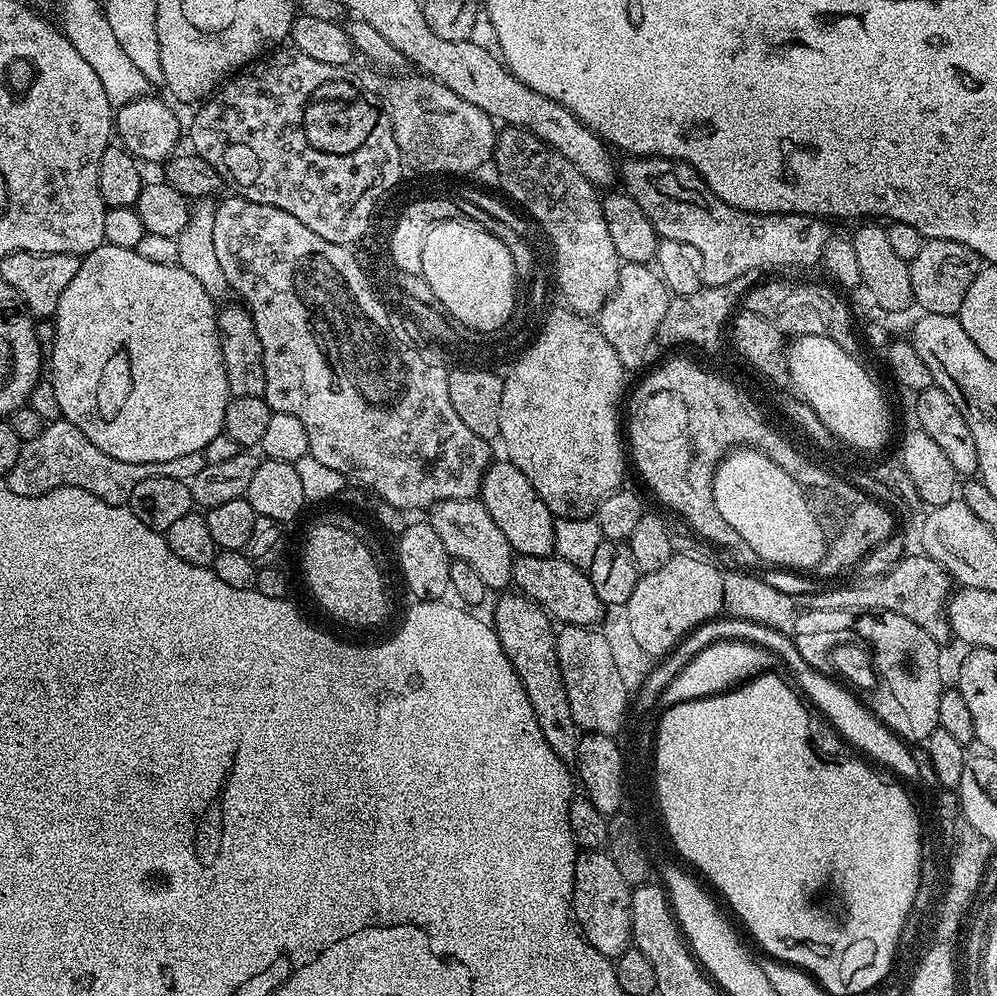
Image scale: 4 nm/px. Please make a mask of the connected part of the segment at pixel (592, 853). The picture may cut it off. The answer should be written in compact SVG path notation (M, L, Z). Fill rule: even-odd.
M584 850L576 857L572 879L572 914L584 936L609 958L621 956L632 942L632 889L633 885L622 878L614 858L604 850Z

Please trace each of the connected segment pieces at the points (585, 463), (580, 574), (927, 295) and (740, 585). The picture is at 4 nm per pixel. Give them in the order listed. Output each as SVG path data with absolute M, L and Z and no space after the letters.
M556 312L552 320L548 320L548 328L544 328L544 336L540 336L540 344L534 348L525 347L519 355L515 357L516 365L508 372L508 377L503 377L502 386L502 410L500 411L500 434L499 443L504 443L503 455L526 478L530 478L530 486L538 490L542 502L552 511L553 517L561 520L582 520L591 517L595 513L596 507L601 504L612 492L625 483L624 480L624 460L626 464L626 448L622 443L622 408L620 412L620 399L624 396L624 376L626 369L622 362L618 362L618 354L614 354L614 346L606 342L606 338L600 332L592 332L584 320L576 320L576 316L568 316L568 312Z
M555 554L551 556L517 555L512 562L512 584L517 593L533 600L548 613L553 621L561 625L596 626L601 623L606 612L605 604L594 594L594 586L590 582L587 571L578 566L570 566L570 562Z
M925 240L922 250L918 250L918 258L911 260L908 266L915 307L930 314L956 316L966 299L966 290L970 290L970 282L974 282L981 267L977 252L970 250L970 246L962 246L962 242Z
M917 554L917 556L908 556L905 560L900 560L885 576L868 576L865 580L860 580L857 584L844 584L841 588L828 588L825 592L816 592L809 598L808 604L804 600L799 600L792 592L783 592L780 588L775 588L772 584L767 584L764 580L759 580L756 576L747 576L747 571L736 570L729 576L723 577L724 581L724 612L734 618L742 618L750 622L770 626L770 630L778 630L782 634L792 637L797 633L797 628L802 617L811 611L826 610L827 612L855 612L857 614L879 614L882 612L893 612L902 614L902 618L910 618L910 622L922 626L930 638L938 642L944 642L949 639L950 629L948 627L948 597L953 591L954 584L948 575L948 571L938 562L934 562L929 556Z

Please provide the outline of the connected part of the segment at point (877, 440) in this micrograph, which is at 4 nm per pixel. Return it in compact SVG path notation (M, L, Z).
M797 336L788 348L788 378L791 387L796 387L795 395L813 408L814 414L826 427L831 426L833 434L844 436L849 449L864 444L867 449L880 450L888 440L888 404L884 401L883 390L860 362L857 357L846 354L838 342L830 342L830 338Z

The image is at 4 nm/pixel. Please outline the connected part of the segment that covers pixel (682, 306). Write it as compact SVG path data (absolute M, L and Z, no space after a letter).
M759 272L738 274L738 278L730 282L722 282L722 286L707 285L698 289L694 294L685 296L672 296L670 306L662 317L659 343L664 344L689 344L700 352L716 352L720 343L725 343L726 329L730 321L741 307L742 301L748 291L761 283L762 276Z

